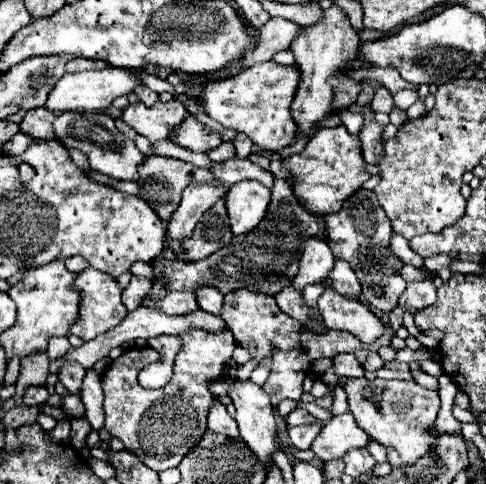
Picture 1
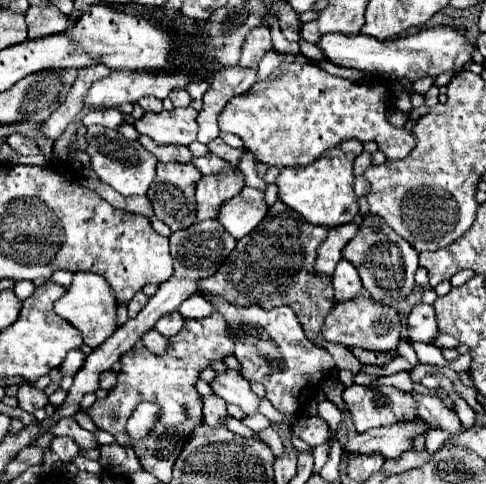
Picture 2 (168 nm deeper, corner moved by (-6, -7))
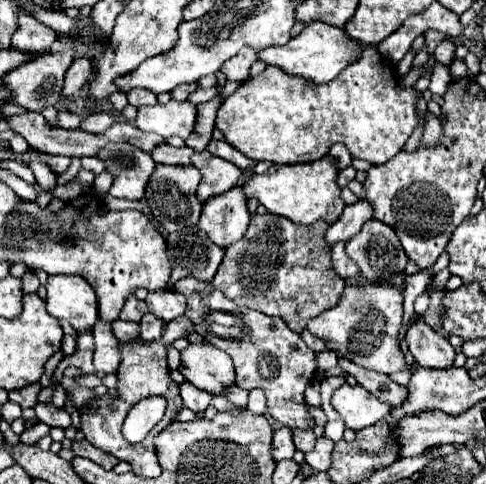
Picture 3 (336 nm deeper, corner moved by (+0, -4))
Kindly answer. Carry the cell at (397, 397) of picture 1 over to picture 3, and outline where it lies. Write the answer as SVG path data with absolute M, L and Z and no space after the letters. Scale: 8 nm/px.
M343 384L333 392L331 406L341 414L343 422L351 430L361 430L367 426L373 426L375 422L389 420L391 406L385 402L379 402L371 392L367 392L363 386L355 384Z

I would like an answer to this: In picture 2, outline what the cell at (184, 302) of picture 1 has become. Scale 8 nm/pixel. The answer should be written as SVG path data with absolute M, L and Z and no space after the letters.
M173 311L173 313L165 315L163 319L159 319L159 321L157 321L157 325L155 325L155 329L157 329L161 335L171 337L171 335L175 335L175 333L179 333L179 331L181 331L183 323L185 323L183 315L179 315L179 311Z

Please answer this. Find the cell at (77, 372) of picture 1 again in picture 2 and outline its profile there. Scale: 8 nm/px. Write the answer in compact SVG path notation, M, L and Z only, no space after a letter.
M75 349L75 351L69 351L69 355L67 355L67 359L61 363L61 373L63 375L75 375L75 371L79 371L79 367L83 365L83 359L85 359L85 355L83 355L83 351L81 349Z

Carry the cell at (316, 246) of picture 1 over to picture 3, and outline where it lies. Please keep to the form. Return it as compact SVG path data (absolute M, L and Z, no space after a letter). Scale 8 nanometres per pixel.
M359 200L351 206L347 206L341 214L341 218L329 226L327 230L327 244L335 244L335 242L347 242L351 240L355 234L361 232L363 224L369 222L373 218L373 204L369 204L367 200Z

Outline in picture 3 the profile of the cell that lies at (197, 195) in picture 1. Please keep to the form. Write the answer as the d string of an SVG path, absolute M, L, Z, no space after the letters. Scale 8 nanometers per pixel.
M205 150L193 154L193 166L199 168L203 174L199 188L197 188L197 198L201 202L205 202L211 196L231 190L235 186L237 178L241 176L241 170L235 164L221 160Z

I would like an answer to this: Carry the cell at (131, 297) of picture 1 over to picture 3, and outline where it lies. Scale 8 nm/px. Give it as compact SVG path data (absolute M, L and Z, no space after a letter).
M129 296L121 314L119 314L119 320L127 320L127 322L139 322L143 316L147 314L147 304L135 296Z

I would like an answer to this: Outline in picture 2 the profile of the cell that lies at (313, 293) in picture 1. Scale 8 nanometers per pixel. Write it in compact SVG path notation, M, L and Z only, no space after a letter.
M341 259L337 263L337 269L333 273L333 289L335 289L335 299L337 301L347 301L353 299L361 293L363 285L361 279L355 271L355 267L351 263L347 263L345 259Z

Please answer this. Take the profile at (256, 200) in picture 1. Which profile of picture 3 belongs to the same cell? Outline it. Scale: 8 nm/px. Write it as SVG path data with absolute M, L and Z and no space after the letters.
M231 188L221 196L213 196L203 204L203 212L197 228L213 240L219 248L227 248L241 240L247 230L251 214L247 210L247 198L241 188Z

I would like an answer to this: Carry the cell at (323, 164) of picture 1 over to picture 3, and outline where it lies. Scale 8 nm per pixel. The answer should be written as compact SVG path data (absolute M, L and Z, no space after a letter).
M331 156L309 164L273 164L269 172L253 174L243 184L243 194L247 200L259 200L259 204L263 204L269 214L285 216L295 224L313 224L317 220L333 224L345 208L345 202L341 200L341 188L337 186L337 166Z

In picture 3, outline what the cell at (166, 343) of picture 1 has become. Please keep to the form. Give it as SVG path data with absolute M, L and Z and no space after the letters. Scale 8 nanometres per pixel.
M115 320L111 324L111 330L115 334L117 340L135 340L139 336L139 324L137 322L123 322L123 320Z

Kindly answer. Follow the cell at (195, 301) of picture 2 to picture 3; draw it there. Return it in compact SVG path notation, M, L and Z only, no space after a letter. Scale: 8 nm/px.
M157 290L157 292L149 292L145 298L149 312L153 312L157 318L169 322L175 320L179 316L183 316L185 312L185 296L171 292L171 290Z

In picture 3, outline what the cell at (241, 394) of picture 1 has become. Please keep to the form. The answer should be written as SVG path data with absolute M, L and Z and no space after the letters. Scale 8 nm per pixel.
M189 344L181 350L179 372L199 390L221 394L225 384L235 382L231 358L213 344Z

